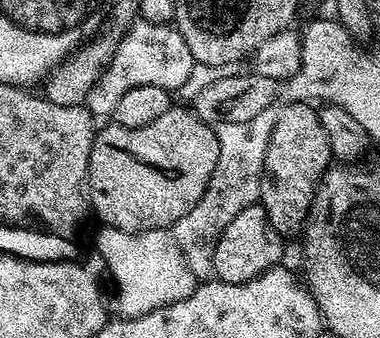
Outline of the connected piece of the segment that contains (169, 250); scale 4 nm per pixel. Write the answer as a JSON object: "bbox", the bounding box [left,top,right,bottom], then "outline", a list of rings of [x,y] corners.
{"bbox":[96,225,198,319],"outline":[[[104,225],[96,235],[96,247],[99,258],[103,259],[107,274],[112,274],[116,282],[116,307],[126,319],[137,319],[154,309],[163,309],[190,297],[198,286],[198,280],[190,271],[182,251],[175,243],[175,237],[167,230],[163,231],[123,231]]]}

